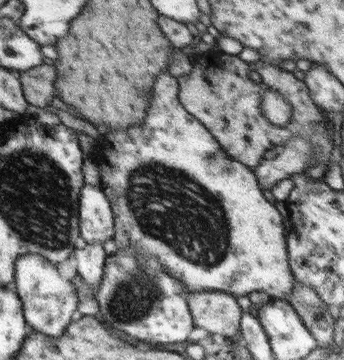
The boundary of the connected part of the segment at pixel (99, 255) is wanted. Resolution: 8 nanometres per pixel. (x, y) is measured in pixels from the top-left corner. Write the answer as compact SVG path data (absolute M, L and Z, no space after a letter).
M87 243L83 250L76 253L77 273L86 285L95 292L102 286L105 262L108 258L102 243Z

